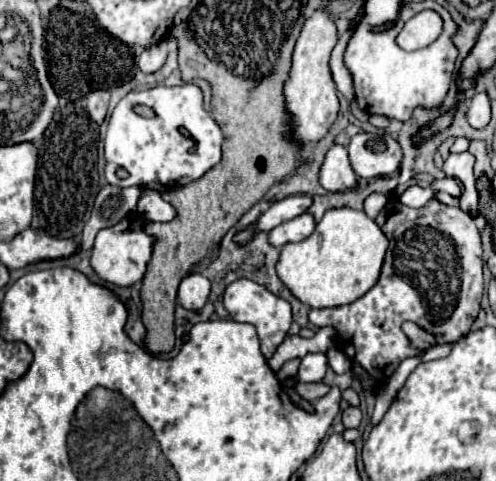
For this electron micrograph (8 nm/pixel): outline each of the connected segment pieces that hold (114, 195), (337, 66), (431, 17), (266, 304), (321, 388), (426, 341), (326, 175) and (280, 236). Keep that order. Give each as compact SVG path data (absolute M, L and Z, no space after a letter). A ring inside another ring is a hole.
M105 186L95 198L95 206L91 218L87 220L81 234L81 250L89 250L99 230L107 226L115 226L115 222L123 220L127 214L135 214L137 200L143 194L141 188L117 188Z
M347 30L345 34L339 36L337 40L337 46L333 48L333 54L331 54L331 60L329 60L329 68L331 68L331 76L333 76L333 82L337 86L337 90L351 102L355 98L355 92L353 92L353 82L351 82L351 74L347 70L347 66L343 64L343 52L345 52L345 46L351 38L353 30Z
M423 10L405 24L401 34L397 36L397 42L401 42L403 50L419 50L437 40L441 30L443 20L439 18L439 14L435 14L433 10Z
M239 278L231 282L223 294L223 306L229 312L229 316L237 322L249 322L255 326L259 340L261 340L261 352L269 360L277 346L285 340L289 328L291 328L291 306L283 298L271 294L265 286L251 282L247 278Z
M295 382L293 388L295 388L295 392L297 392L303 400L309 400L309 402L315 402L315 400L319 400L321 396L325 396L325 394L329 392L329 386L323 384L323 382L317 382L317 384Z
M405 322L403 324L403 332L407 334L407 338L411 340L411 344L415 346L415 348L429 348L433 342L435 342L435 338L429 334L429 332L425 332L425 330L421 330L417 324L413 324L413 322Z
M333 144L319 170L319 184L329 192L347 192L353 190L357 176L349 164L347 148L341 144Z
M303 212L283 224L279 224L277 228L273 228L269 232L269 242L275 248L281 248L287 242L295 242L295 240L303 240L309 238L315 230L315 220L311 212Z

